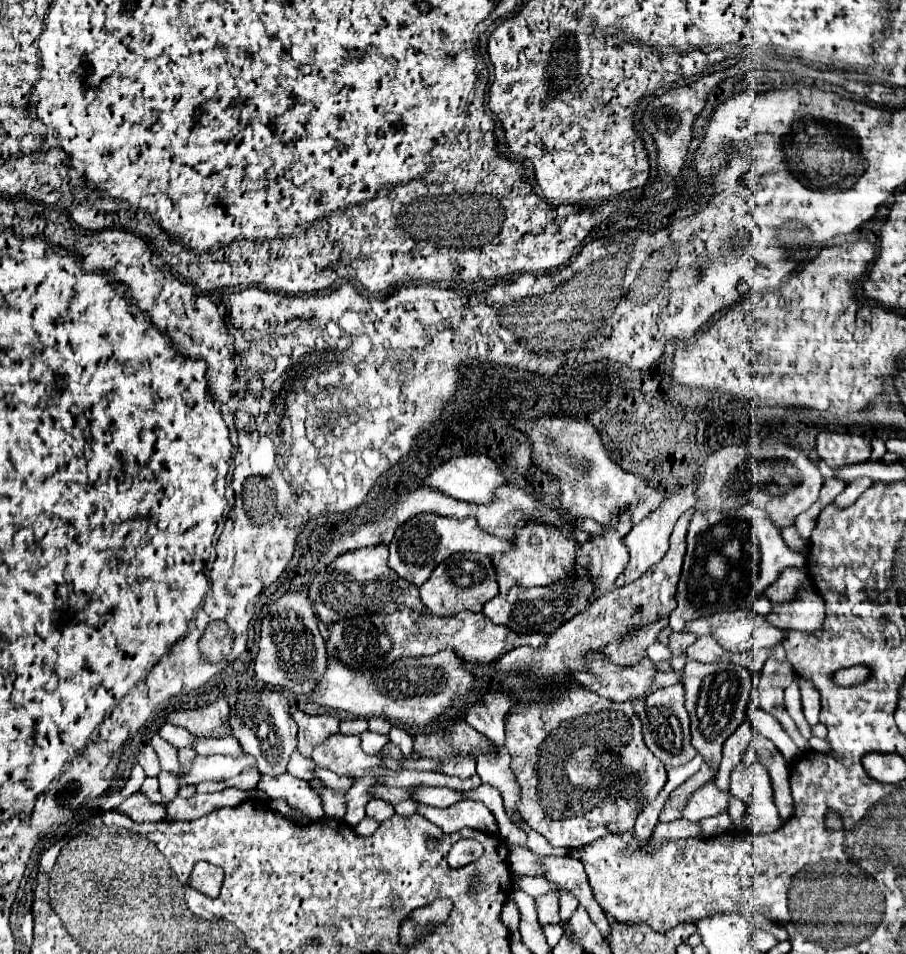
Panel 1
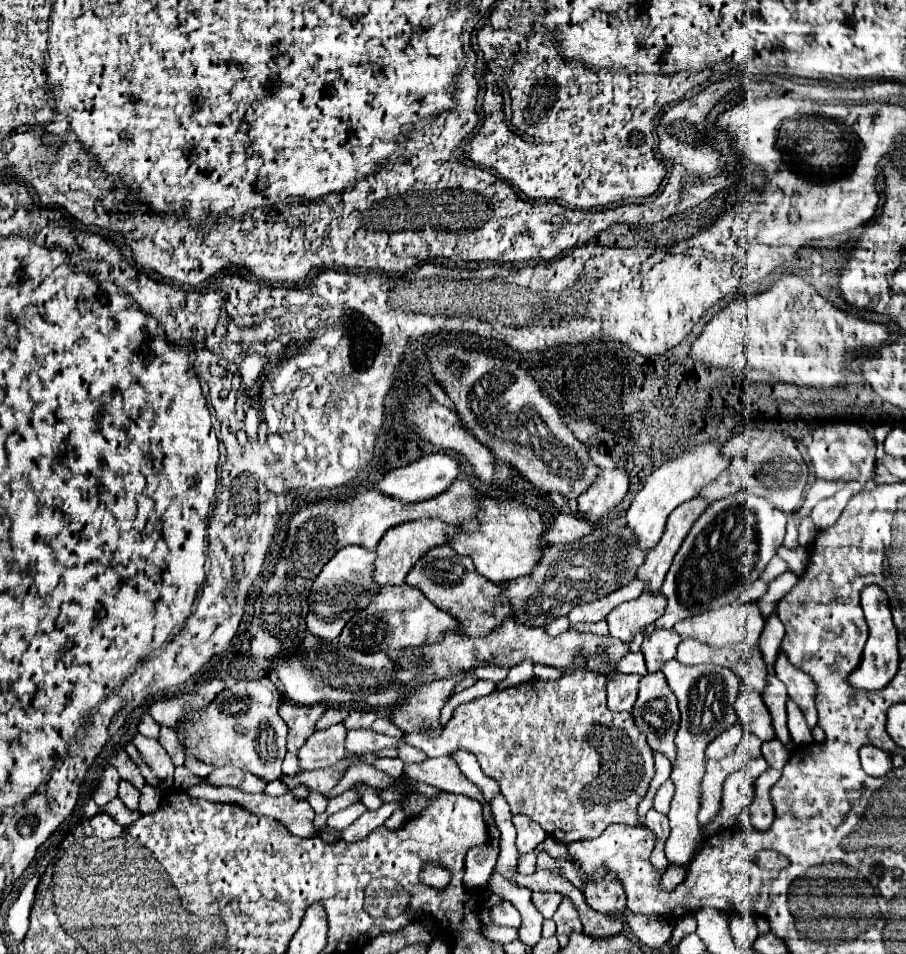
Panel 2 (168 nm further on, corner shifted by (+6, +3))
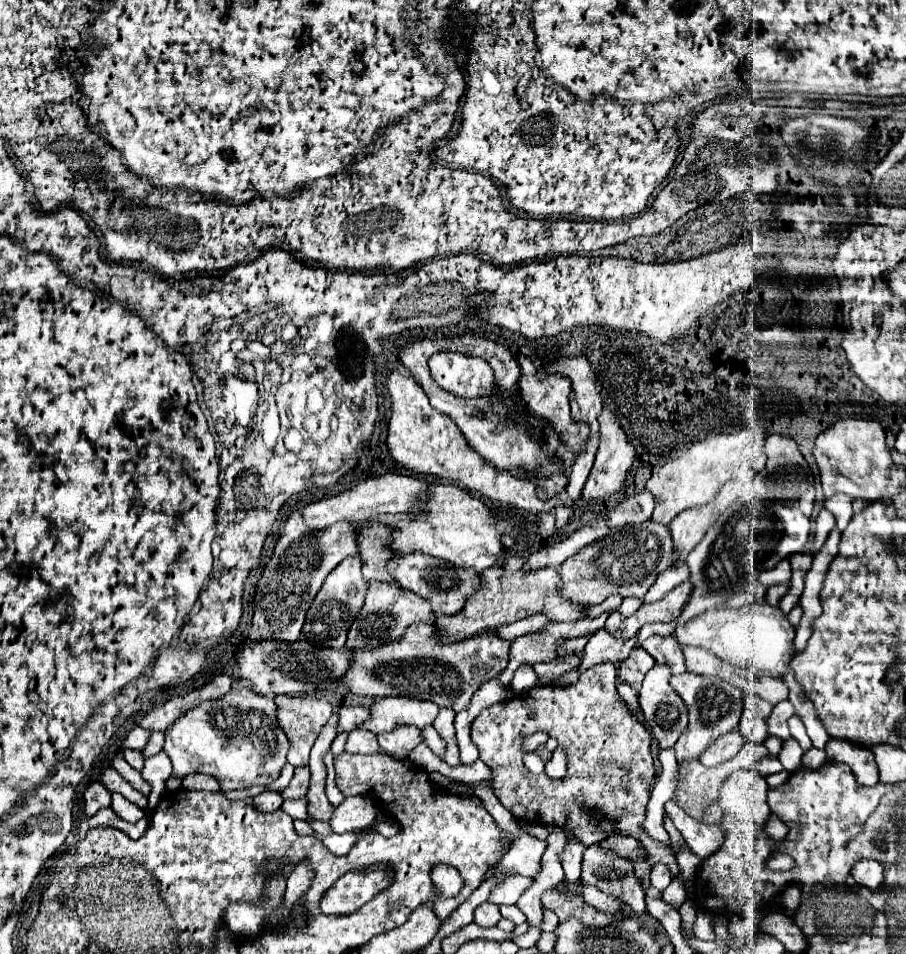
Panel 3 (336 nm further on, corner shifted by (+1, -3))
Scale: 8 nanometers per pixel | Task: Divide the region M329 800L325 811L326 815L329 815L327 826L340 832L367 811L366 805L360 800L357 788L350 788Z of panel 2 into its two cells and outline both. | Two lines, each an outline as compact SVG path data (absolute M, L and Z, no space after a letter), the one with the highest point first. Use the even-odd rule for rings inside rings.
M350 788L348 791L341 793L337 797L332 797L329 800L325 813L330 816L360 800L359 790L357 788Z
M358 800L346 807L346 809L341 809L341 811L328 816L327 826L341 832L346 827L349 827L365 811L367 811L366 805L361 800Z

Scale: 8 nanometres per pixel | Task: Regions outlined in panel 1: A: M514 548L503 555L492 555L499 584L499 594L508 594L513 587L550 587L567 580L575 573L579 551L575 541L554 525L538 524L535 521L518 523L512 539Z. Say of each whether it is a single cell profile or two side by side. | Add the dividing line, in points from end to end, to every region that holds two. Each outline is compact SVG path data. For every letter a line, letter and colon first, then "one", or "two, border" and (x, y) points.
A: one

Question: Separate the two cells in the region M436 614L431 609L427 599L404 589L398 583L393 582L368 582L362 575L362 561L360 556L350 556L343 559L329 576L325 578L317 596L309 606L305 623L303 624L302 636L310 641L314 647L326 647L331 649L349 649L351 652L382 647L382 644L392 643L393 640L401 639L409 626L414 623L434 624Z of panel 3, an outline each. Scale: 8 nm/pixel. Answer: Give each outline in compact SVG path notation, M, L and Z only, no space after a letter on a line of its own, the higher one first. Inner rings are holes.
M360 556L343 559L325 578L317 596L313 598L305 616L303 638L310 641L314 647L344 649L351 624L363 607L366 592L368 592L368 581L362 575Z
M396 581L393 583L368 582L368 592L366 592L363 607L351 624L345 648L355 652L382 647L382 644L401 639L409 626L414 623L434 624L435 620L436 614L431 609L429 601L418 593L404 589Z

